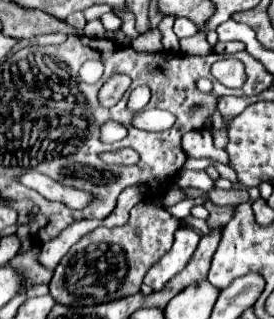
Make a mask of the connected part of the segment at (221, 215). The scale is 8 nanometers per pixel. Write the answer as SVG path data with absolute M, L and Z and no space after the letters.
M211 201L205 203L205 209L209 211L209 219L207 219L207 225L209 227L217 227L217 225L227 225L235 213L235 207L217 207L213 205Z

